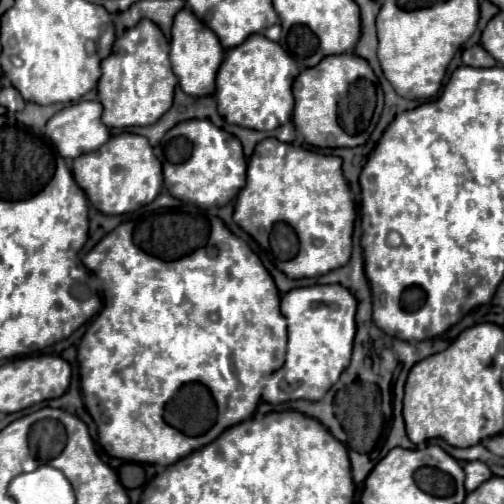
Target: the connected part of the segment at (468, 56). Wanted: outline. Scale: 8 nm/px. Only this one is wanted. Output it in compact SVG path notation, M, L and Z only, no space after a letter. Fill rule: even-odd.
M472 46L472 48L466 48L462 52L462 63L466 66L478 66L478 68L490 68L490 66L496 66L496 60L480 46Z

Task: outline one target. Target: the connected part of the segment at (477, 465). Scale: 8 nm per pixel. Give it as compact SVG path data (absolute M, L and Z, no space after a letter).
M478 460L476 462L466 462L464 472L466 472L466 490L468 492L476 490L482 482L486 482L492 476L490 468L484 462L478 462Z

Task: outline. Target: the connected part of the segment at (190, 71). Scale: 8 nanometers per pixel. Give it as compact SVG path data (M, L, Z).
M182 8L174 16L172 50L170 50L172 68L174 68L174 74L178 76L180 88L190 96L212 94L214 80L216 80L216 66L220 66L220 58L224 58L224 48L218 36L210 28L206 28L190 8Z

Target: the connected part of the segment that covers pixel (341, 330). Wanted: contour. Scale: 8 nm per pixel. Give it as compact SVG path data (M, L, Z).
M318 284L286 292L280 308L288 320L286 362L268 378L262 398L270 404L298 398L320 400L350 362L356 334L356 298L342 284Z

